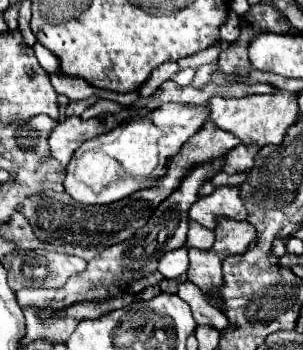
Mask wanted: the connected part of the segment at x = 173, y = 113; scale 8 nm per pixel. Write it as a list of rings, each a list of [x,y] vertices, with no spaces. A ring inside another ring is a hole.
[[[162,104],[146,116],[136,116],[118,124],[114,130],[86,140],[70,158],[64,178],[64,190],[82,204],[110,204],[128,194],[150,188],[168,170],[166,164],[178,154],[178,148],[200,130],[208,118],[208,108]]]

